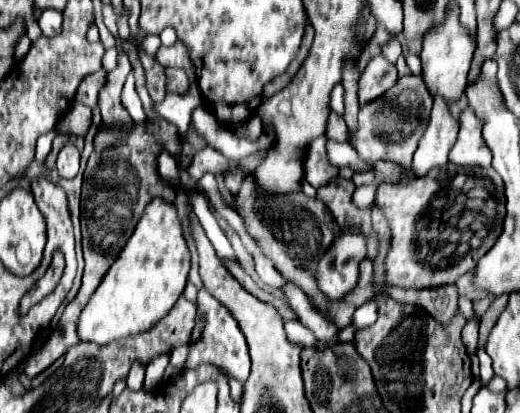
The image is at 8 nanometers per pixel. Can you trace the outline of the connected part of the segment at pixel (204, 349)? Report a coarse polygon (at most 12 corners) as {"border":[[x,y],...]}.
{"border":[[203,288],[201,338],[189,342],[183,370],[217,362],[231,378],[249,378],[239,324]]}

